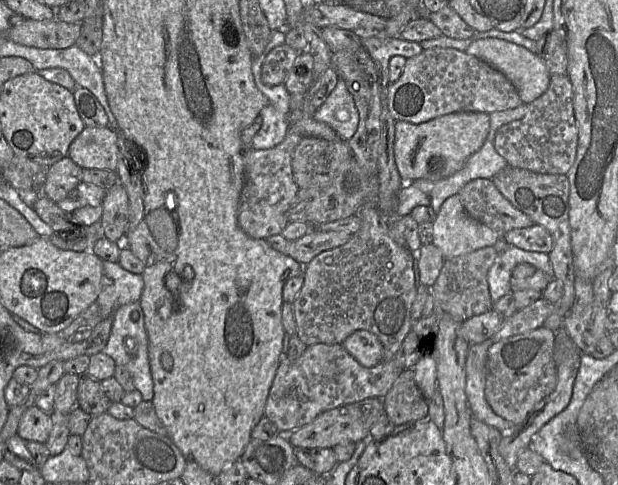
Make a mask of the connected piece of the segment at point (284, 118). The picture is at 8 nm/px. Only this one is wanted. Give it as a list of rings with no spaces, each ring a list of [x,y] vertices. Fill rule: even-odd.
[[[271,30],[269,43],[264,51],[252,61],[254,82],[259,91],[268,99],[267,105],[259,113],[262,117],[262,125],[248,146],[256,150],[273,148],[280,144],[290,128],[290,93],[284,84],[266,85],[261,79],[265,58],[273,48],[284,42],[283,32]]]

